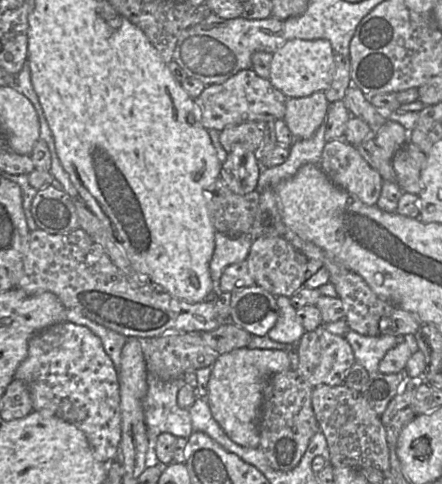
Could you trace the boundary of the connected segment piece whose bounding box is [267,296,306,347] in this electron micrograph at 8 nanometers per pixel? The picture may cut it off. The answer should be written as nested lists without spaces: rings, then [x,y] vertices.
[[[277,296],[279,316],[276,324],[267,333],[267,336],[278,343],[291,344],[296,347],[306,330],[296,316],[296,308],[291,304],[290,298]]]

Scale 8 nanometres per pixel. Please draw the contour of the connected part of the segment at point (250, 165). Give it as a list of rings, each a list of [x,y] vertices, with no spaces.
[[[236,143],[228,153],[220,175],[232,192],[246,195],[257,188],[261,169],[257,151],[253,152],[244,144]]]

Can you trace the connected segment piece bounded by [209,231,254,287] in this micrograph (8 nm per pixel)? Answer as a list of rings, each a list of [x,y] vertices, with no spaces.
[[[216,231],[215,249],[209,264],[211,278],[216,287],[227,266],[247,259],[253,240],[251,233],[230,237]]]

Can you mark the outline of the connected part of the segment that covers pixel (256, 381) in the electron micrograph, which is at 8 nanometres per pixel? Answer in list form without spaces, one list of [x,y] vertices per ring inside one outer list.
[[[234,349],[218,356],[212,365],[207,401],[213,418],[228,437],[240,446],[257,448],[259,420],[266,384],[271,376],[290,369],[288,353],[279,349]]]

